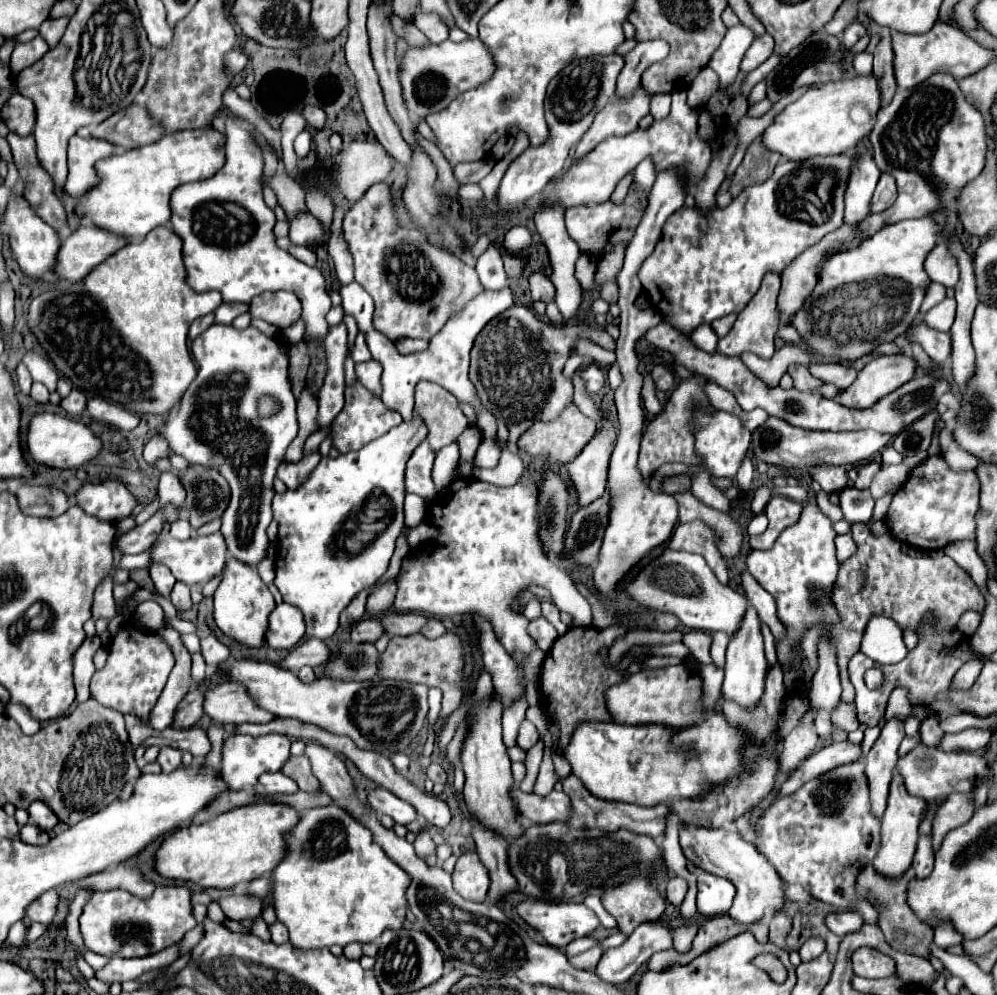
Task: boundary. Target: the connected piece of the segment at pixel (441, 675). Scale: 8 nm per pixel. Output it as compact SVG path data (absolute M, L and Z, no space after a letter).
M421 633L409 637L391 637L385 653L381 655L381 669L377 679L401 679L401 681L417 681L431 687L439 687L443 693L443 707L439 711L439 719L447 719L453 713L465 695L465 653L459 641L459 635L445 633L437 639L427 639Z

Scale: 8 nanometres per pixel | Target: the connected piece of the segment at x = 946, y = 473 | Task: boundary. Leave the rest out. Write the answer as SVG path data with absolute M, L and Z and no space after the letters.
M941 455L929 457L917 465L909 479L895 493L885 525L893 537L901 543L917 549L935 551L945 549L949 543L959 539L975 539L975 513L979 507L979 479L973 471L955 473L947 467Z

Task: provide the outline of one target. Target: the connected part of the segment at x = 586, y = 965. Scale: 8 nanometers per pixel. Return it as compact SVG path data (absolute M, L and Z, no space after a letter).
M593 947L593 949L589 949L587 953L581 953L579 957L569 957L569 963L573 963L573 965L577 965L577 967L583 967L583 969L589 969L589 971L593 971L595 969L595 965L597 965L597 961L601 959L601 949L599 947Z

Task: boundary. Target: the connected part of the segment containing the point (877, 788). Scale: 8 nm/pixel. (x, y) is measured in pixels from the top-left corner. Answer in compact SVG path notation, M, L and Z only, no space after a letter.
M889 719L877 743L869 751L865 759L865 777L869 783L869 797L871 797L871 813L873 817L881 817L887 805L889 783L893 777L893 769L897 763L897 749L903 741L903 725L897 719Z

